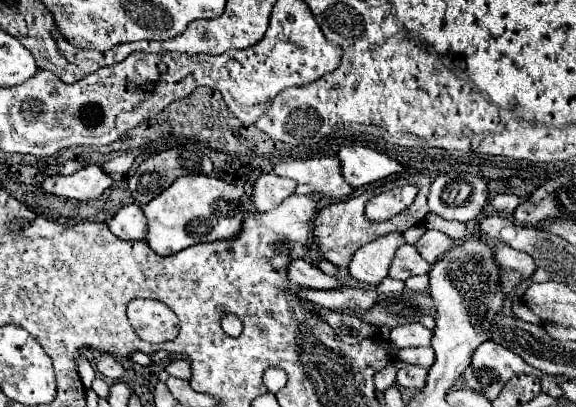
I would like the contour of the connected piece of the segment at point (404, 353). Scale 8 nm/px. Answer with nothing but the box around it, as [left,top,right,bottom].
[400,348,434,368]

